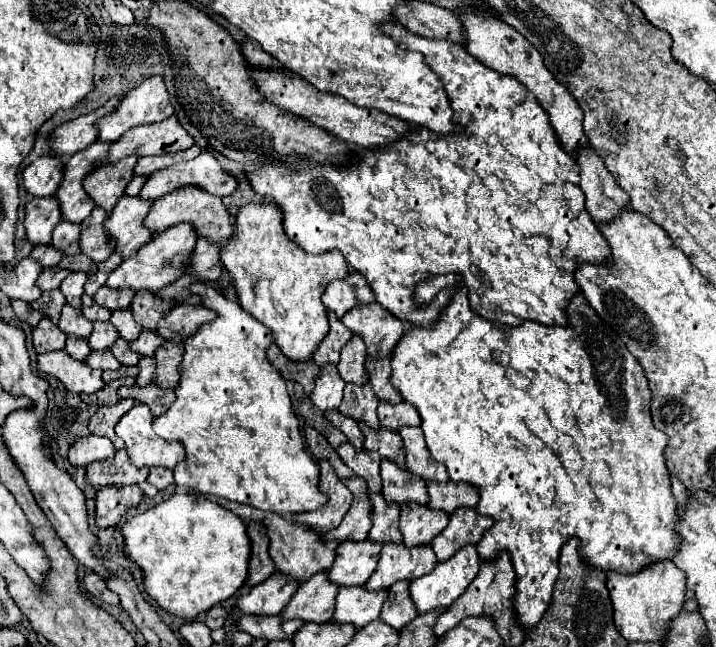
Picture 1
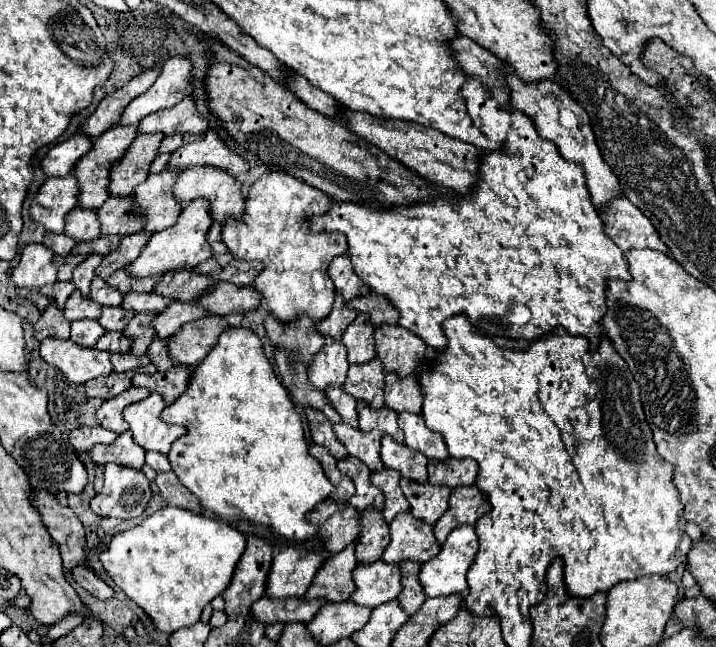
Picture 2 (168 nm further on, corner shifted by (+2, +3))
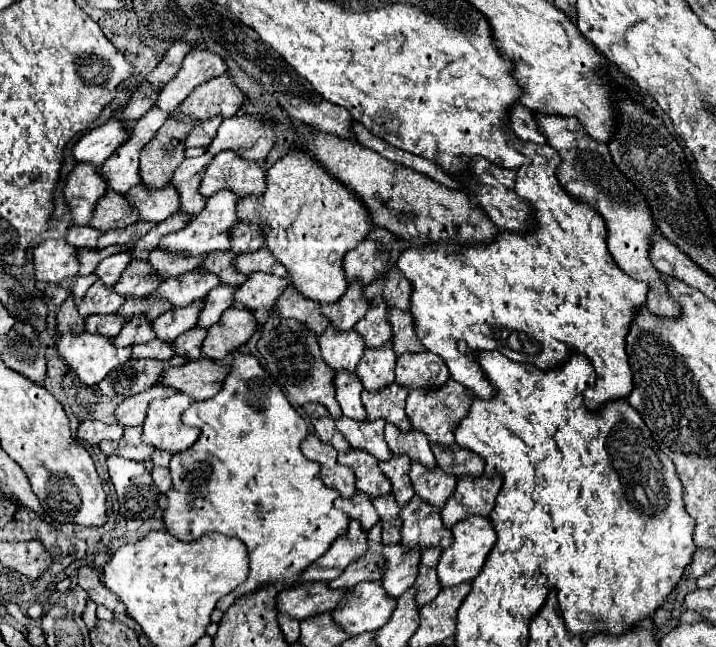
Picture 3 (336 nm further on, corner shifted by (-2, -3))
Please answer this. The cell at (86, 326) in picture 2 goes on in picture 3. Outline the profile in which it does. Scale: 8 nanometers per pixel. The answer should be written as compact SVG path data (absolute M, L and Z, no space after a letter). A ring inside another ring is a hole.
M95 315L95 317L85 319L85 331L113 339L121 331L123 323L125 323L125 319L117 317L117 315Z

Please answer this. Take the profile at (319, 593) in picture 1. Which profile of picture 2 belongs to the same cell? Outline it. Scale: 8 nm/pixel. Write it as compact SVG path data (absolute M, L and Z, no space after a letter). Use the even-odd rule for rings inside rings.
M357 541L325 561L321 571L317 571L309 591L305 593L307 599L327 599L339 603L351 597L351 593L355 591L353 569L357 567L355 543Z

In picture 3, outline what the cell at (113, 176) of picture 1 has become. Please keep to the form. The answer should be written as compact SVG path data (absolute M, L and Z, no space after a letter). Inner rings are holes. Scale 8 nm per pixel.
M165 121L157 135L141 149L141 185L157 189L167 185L177 165L185 159L185 137L193 129L193 123Z

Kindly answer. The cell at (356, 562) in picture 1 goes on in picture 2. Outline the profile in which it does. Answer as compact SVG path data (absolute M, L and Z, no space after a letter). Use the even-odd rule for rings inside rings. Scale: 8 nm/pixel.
M373 505L363 511L361 519L361 533L357 543L357 559L359 563L371 563L377 561L377 557L383 555L387 543L389 543L389 525L381 511L377 511Z

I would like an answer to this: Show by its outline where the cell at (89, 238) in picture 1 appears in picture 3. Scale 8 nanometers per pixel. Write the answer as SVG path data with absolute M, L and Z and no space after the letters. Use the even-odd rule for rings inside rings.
M137 185L129 189L127 201L133 211L137 211L137 221L147 221L147 223L161 223L169 215L177 213L177 191L171 185L165 185L163 189L153 189L147 191L145 187Z

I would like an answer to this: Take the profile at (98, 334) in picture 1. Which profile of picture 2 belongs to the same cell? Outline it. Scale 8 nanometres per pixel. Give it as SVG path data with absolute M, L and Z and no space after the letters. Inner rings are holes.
M103 307L103 313L99 317L99 323L107 331L123 331L127 323L133 319L135 311L125 311L123 307Z

